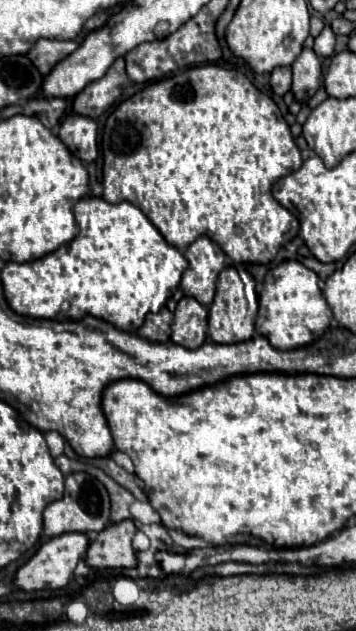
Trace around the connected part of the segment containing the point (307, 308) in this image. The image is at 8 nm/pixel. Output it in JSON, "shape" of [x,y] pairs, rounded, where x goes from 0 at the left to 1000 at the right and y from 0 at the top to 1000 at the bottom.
{"shape":[[[831,412],[787,415],[747,434],[742,460],[725,469],[725,482],[730,488],[719,526],[753,536],[753,542],[787,555],[843,552],[893,539],[933,507],[933,491],[921,488],[916,472],[893,453],[888,431]]]}

